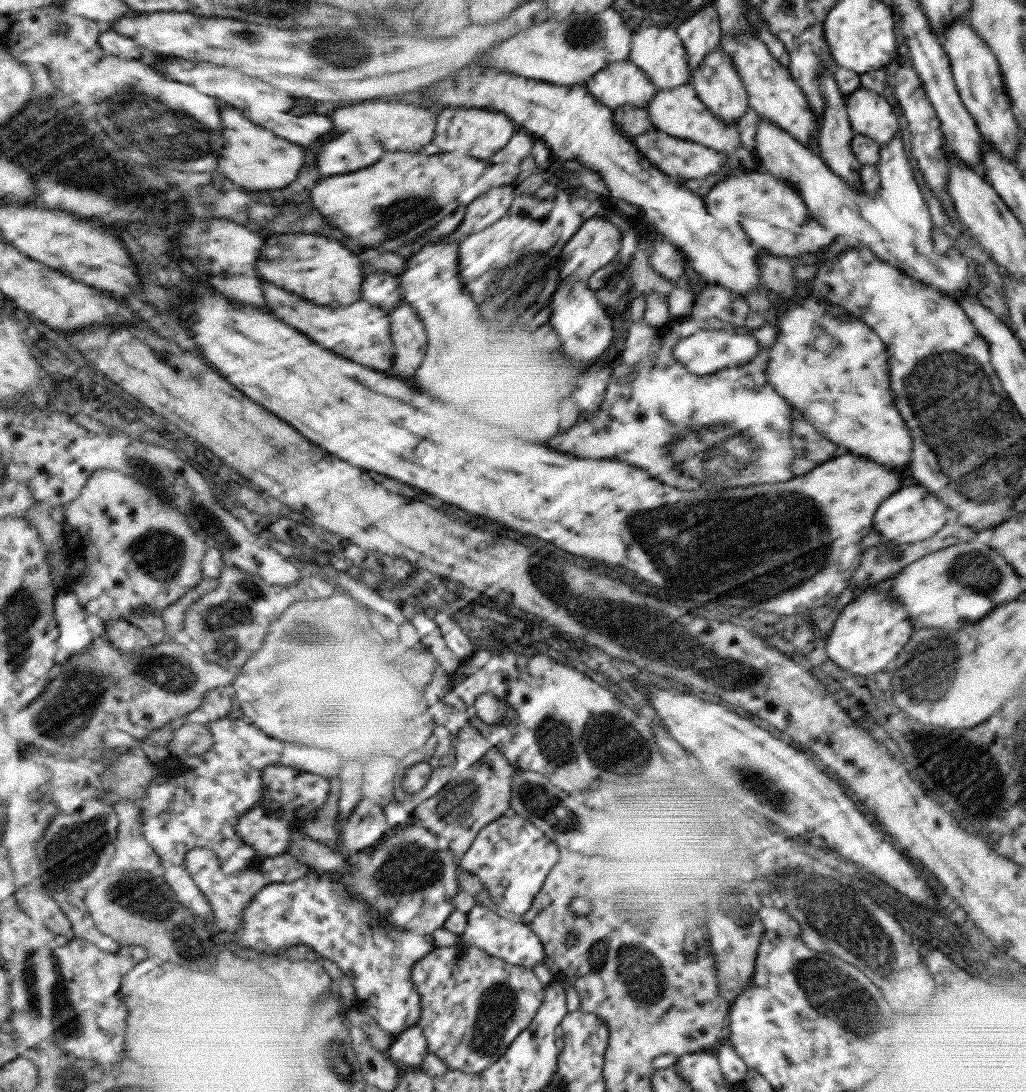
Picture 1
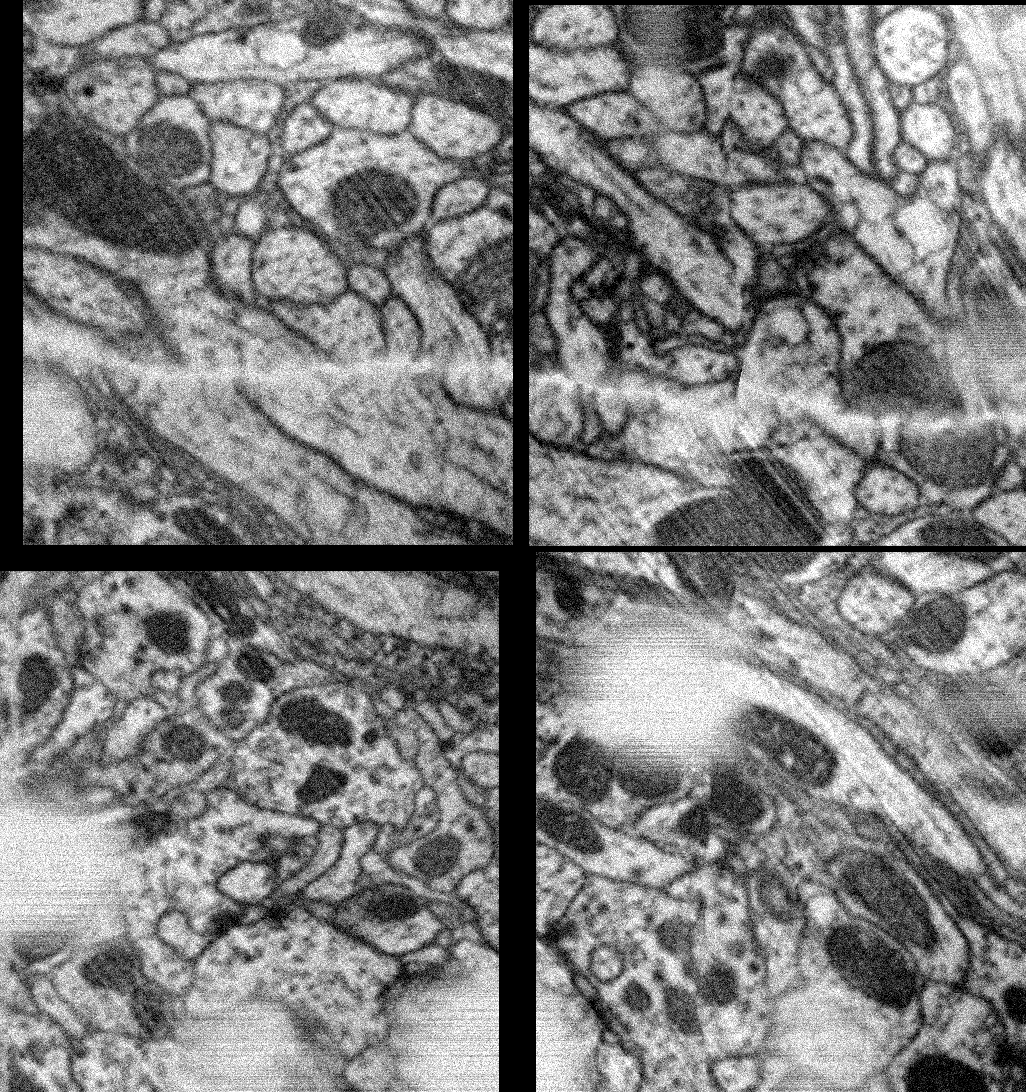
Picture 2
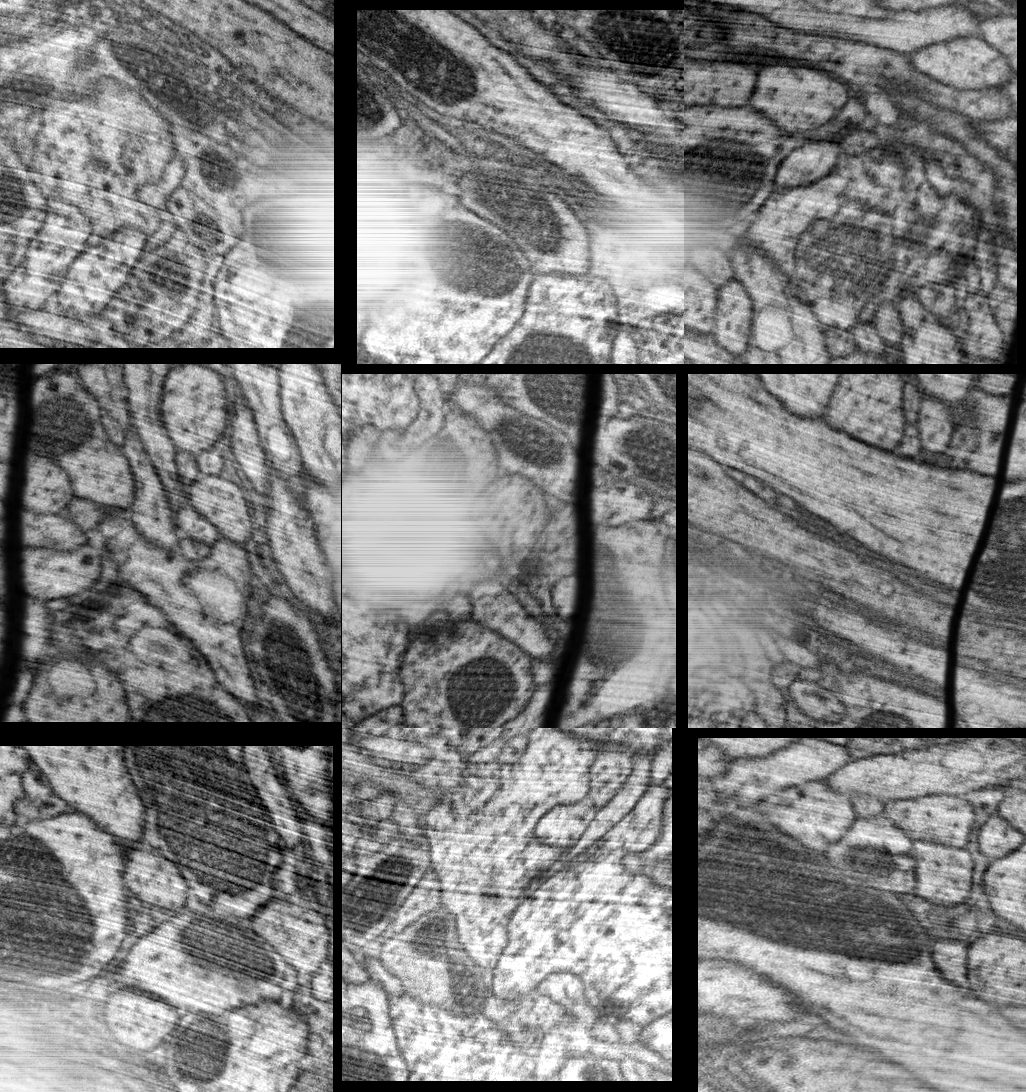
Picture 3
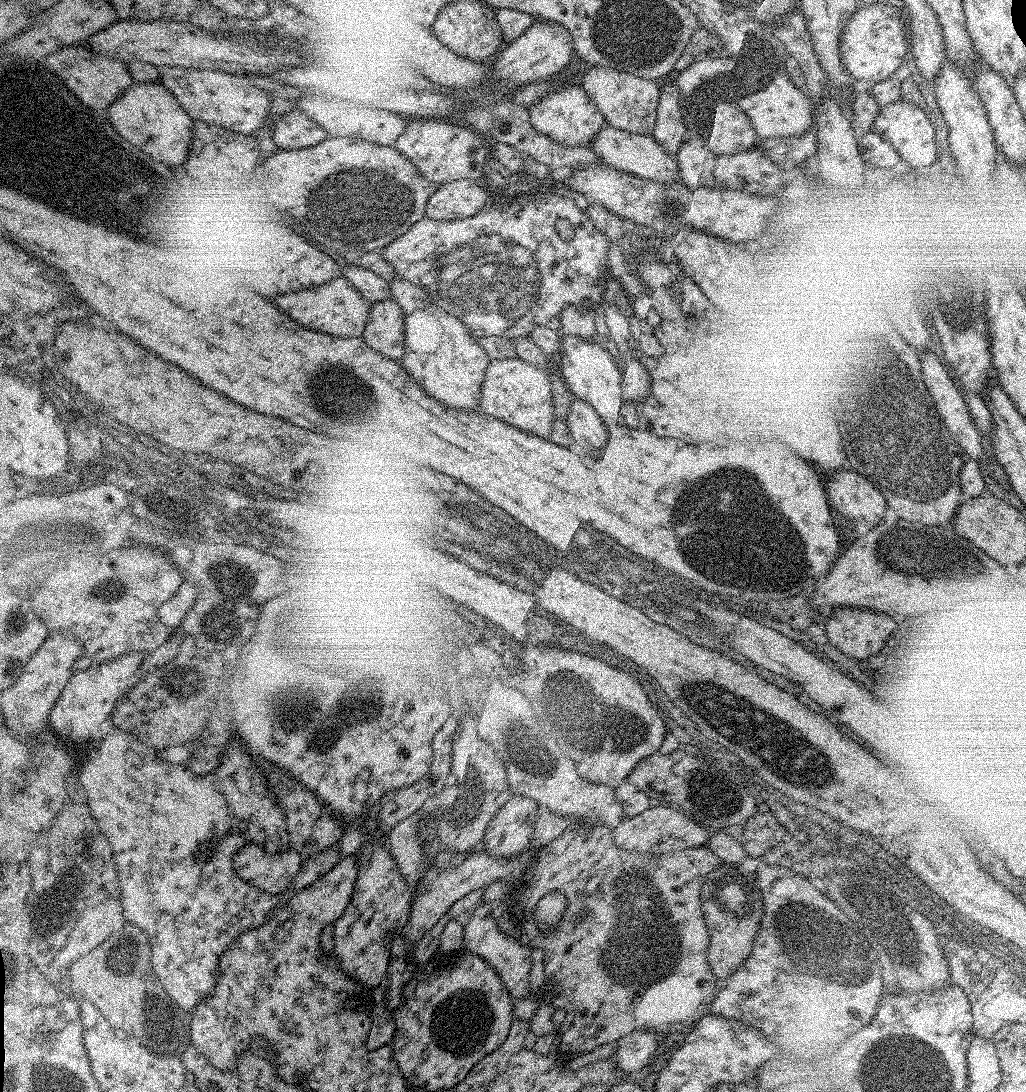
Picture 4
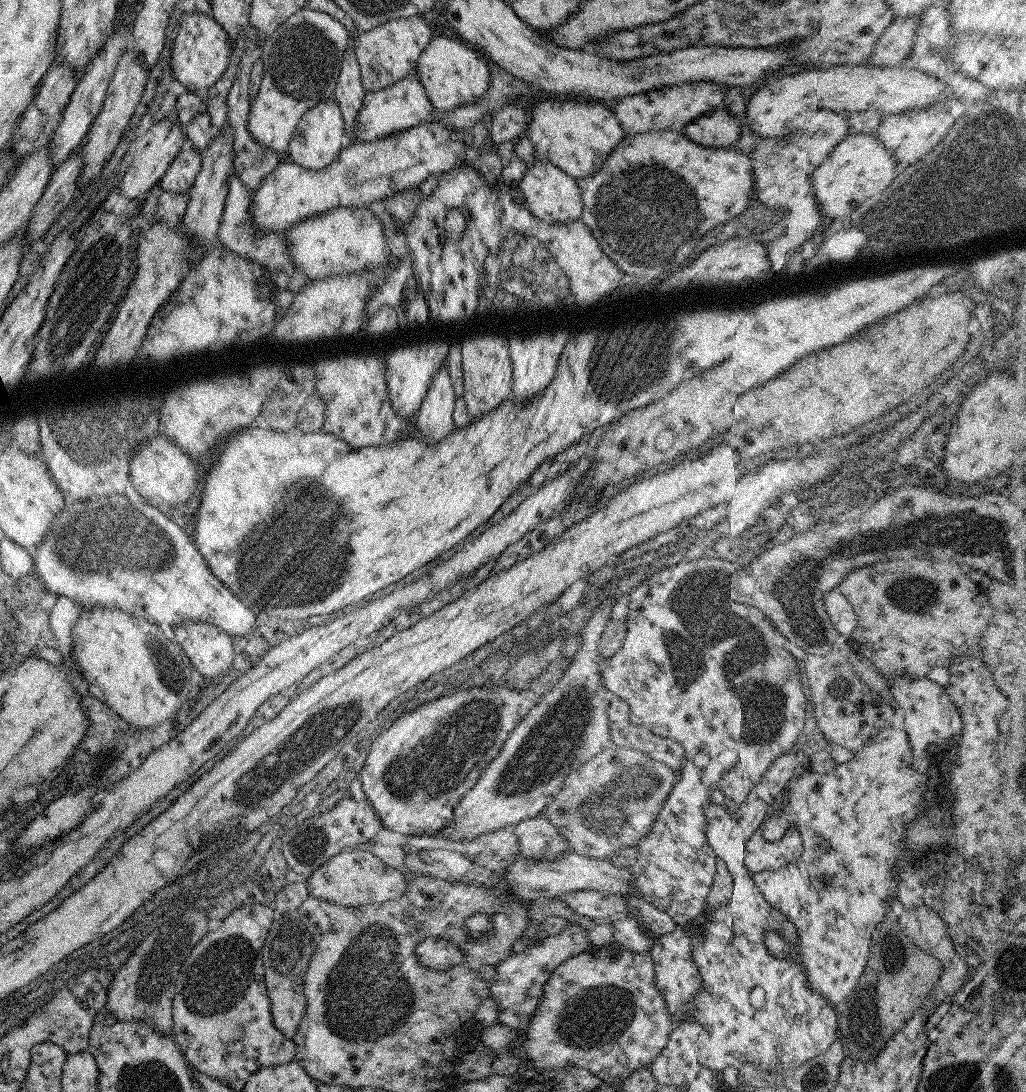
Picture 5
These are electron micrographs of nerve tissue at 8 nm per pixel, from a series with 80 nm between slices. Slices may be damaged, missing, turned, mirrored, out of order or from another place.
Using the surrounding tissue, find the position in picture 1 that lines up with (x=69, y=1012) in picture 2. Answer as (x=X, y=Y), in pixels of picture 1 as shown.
(x=106, y=936)

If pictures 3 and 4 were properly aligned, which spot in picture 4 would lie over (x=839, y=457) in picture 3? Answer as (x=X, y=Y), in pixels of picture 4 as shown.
(x=494, y=437)

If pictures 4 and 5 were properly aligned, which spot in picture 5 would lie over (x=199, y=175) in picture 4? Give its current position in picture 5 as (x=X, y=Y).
(x=806, y=226)

